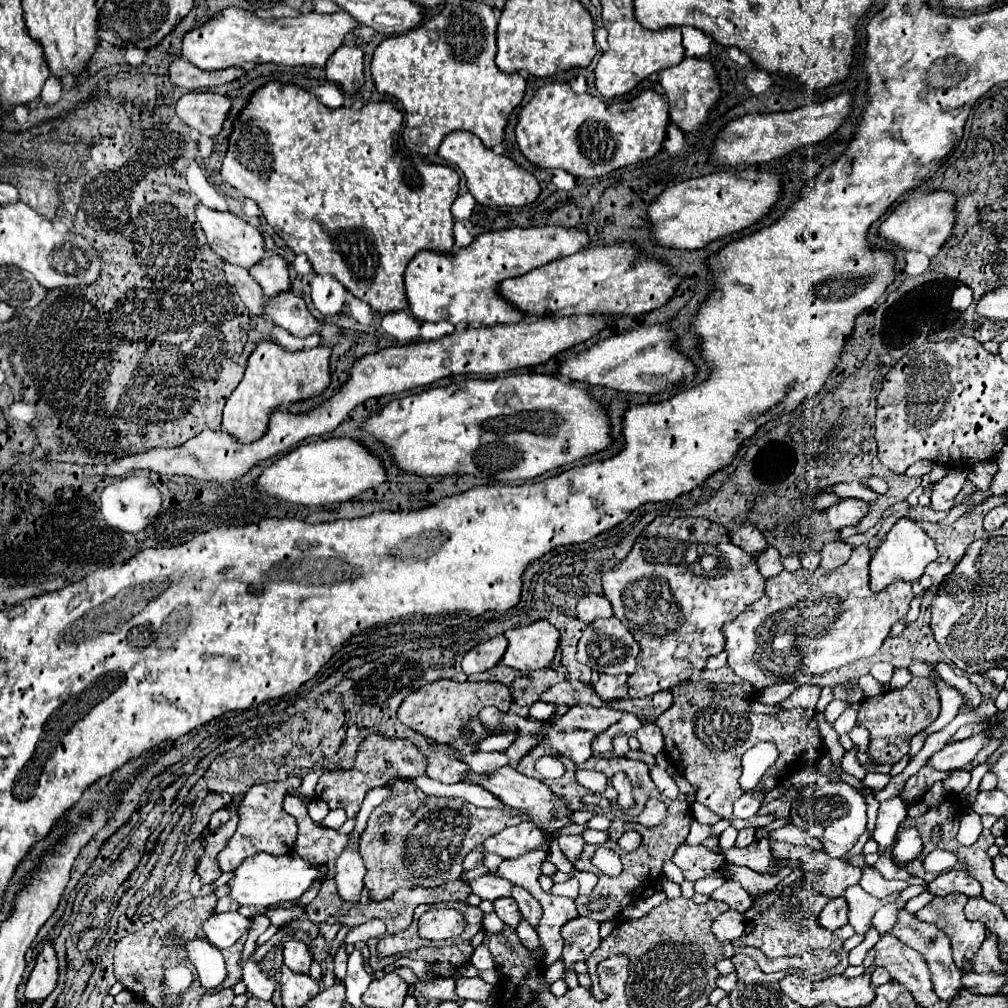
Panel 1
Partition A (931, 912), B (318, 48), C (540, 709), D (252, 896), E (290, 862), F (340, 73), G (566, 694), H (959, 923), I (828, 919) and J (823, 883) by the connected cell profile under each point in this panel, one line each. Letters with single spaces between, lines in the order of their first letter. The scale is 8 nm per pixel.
A H
B
C
D E
F
G
I
J

